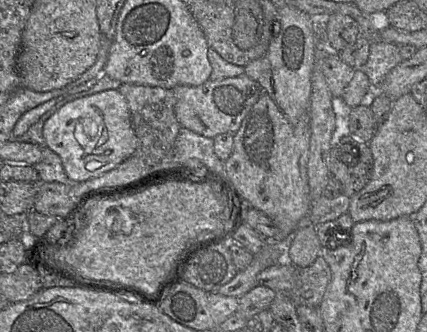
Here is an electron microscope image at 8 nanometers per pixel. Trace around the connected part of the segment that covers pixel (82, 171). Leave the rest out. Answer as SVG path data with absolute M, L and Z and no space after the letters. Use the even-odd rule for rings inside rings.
M117 89L67 103L45 123L43 135L45 146L60 157L65 173L74 182L110 171L131 156L138 145L128 102Z

